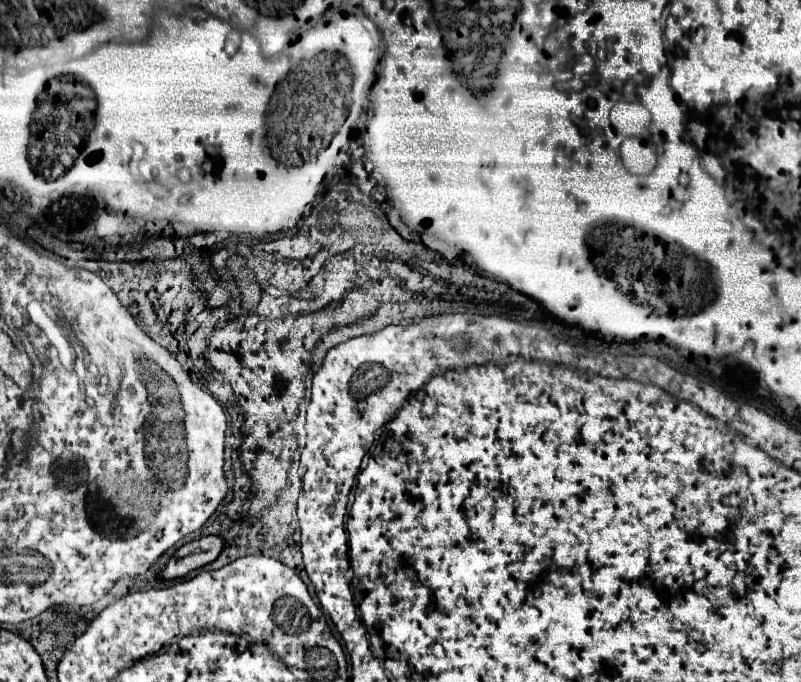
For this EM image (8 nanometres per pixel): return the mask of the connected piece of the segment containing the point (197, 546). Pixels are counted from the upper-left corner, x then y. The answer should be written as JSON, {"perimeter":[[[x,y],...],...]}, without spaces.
{"perimeter":[[[202,536],[200,540],[188,542],[176,550],[176,554],[168,560],[168,564],[160,570],[162,580],[182,578],[192,570],[198,570],[218,558],[222,552],[222,538],[220,536]]]}

